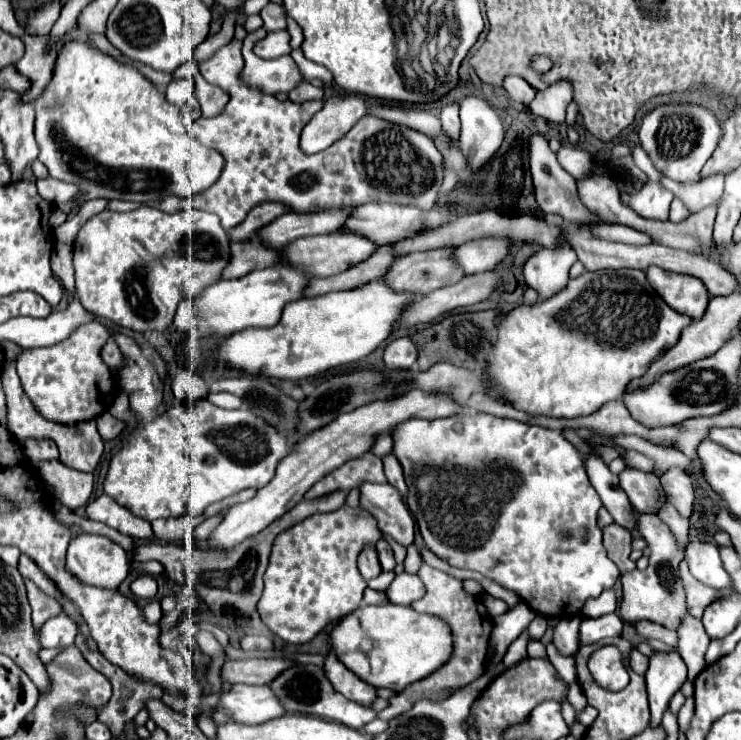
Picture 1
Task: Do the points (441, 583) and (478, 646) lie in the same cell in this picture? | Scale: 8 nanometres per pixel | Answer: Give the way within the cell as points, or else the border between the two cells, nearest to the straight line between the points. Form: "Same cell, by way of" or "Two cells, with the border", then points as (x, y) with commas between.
Same cell, by way of (451, 619), (468, 646)

